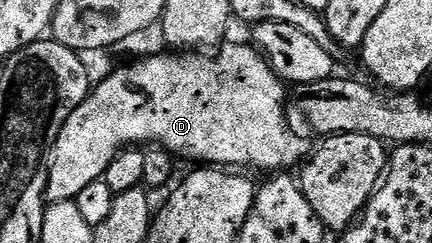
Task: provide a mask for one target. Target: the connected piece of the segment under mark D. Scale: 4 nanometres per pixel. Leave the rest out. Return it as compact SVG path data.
M226 43L216 54L198 54L196 51L189 50L184 54L169 54L173 56L149 56L146 60L137 60L134 64L129 64L126 68L121 68L118 72L111 73L106 80L101 80L98 84L96 81L95 87L90 91L86 100L73 111L71 118L67 118L67 122L55 142L51 159L49 160L49 185L45 191L46 201L49 204L58 204L64 200L76 200L79 190L83 190L86 186L91 186L91 182L104 177L107 166L111 166L111 162L116 158L118 152L134 146L160 146L164 151L173 153L174 157L182 158L181 156L186 156L189 160L201 160L197 162L205 166L232 166L237 170L245 170L245 167L250 164L253 168L262 168L263 171L269 172L265 174L277 174L282 170L293 170L289 169L293 167L296 169L310 155L311 147L309 148L308 142L303 137L296 136L296 134L301 134L294 131L291 124L291 129L289 129L289 124L285 121L285 108L287 112L287 100L285 104L286 81L277 75L269 61L261 55L260 51L252 43L228 44Z

